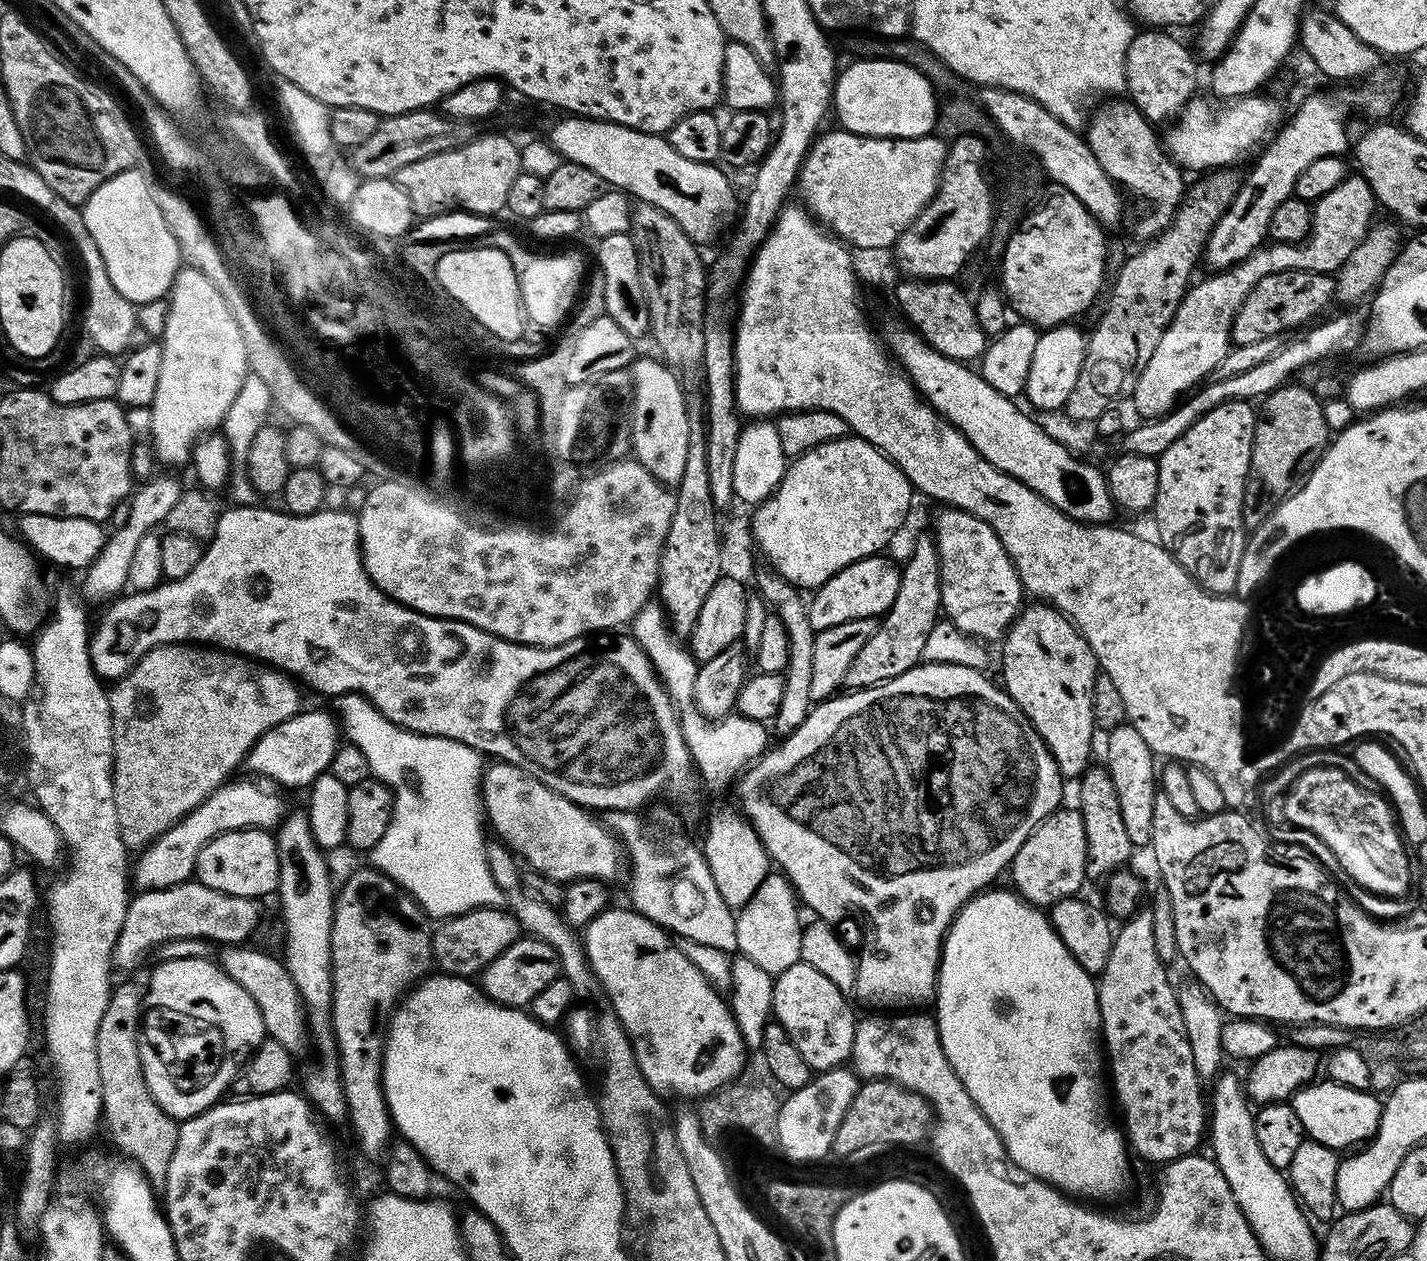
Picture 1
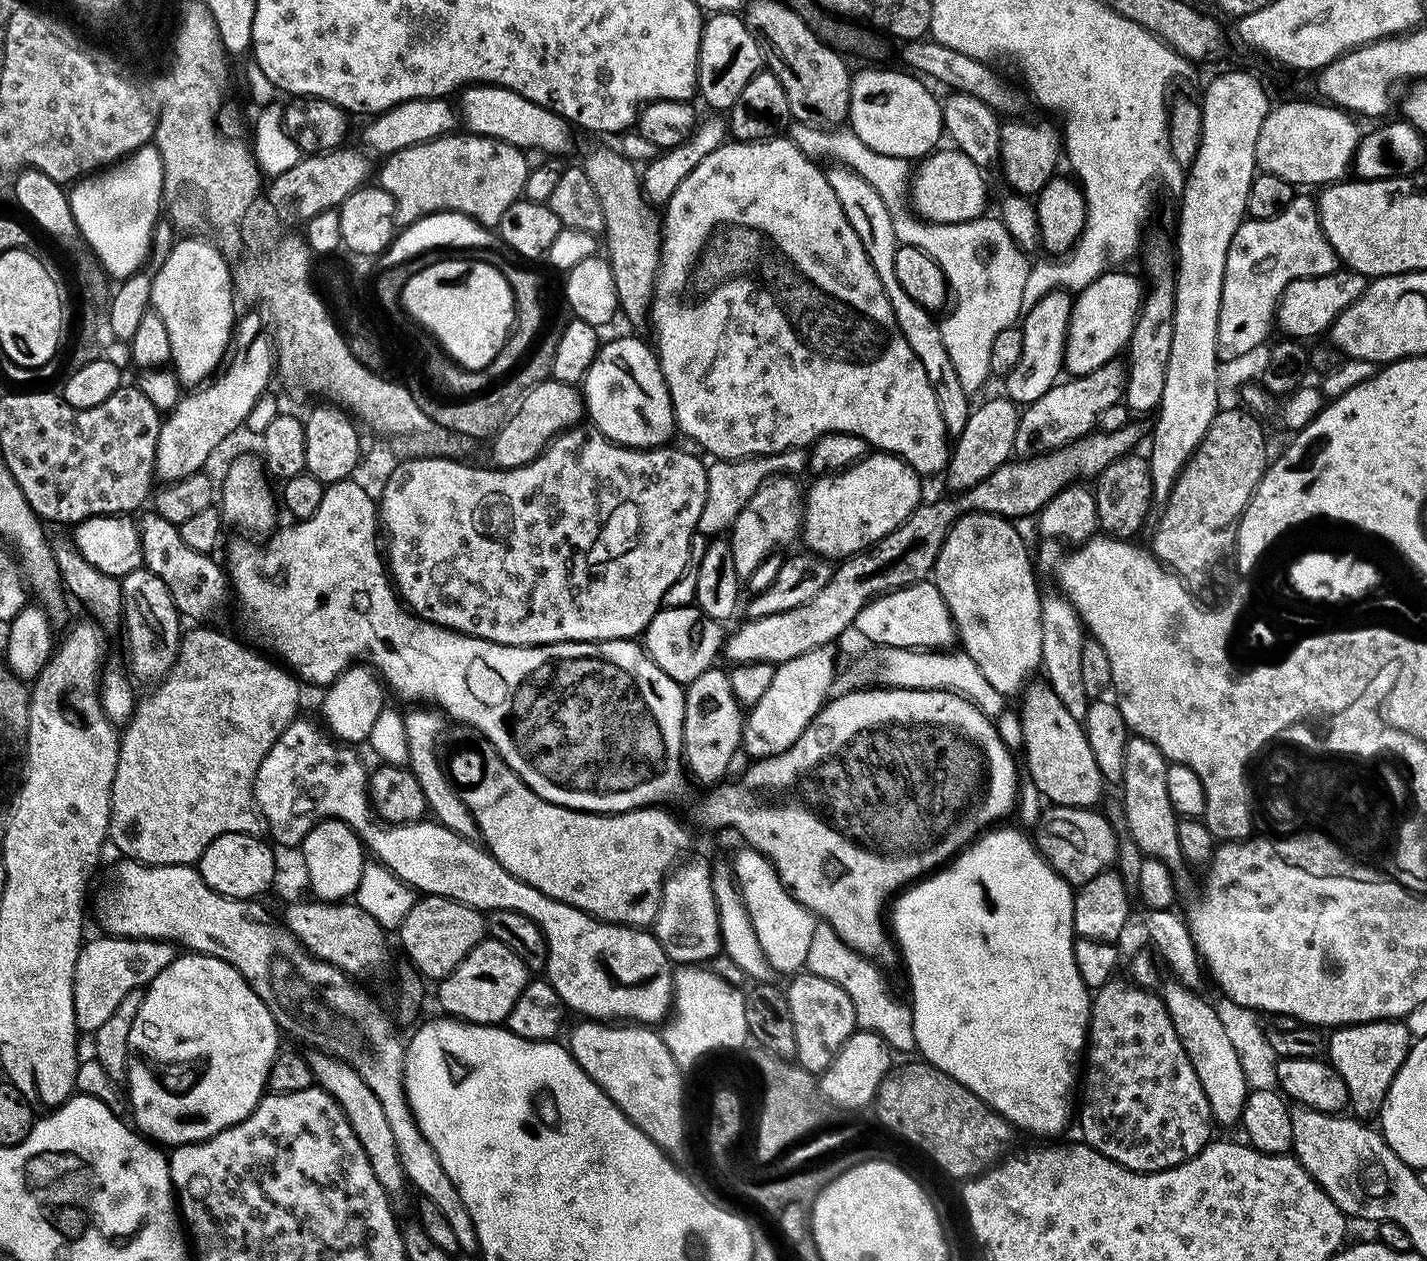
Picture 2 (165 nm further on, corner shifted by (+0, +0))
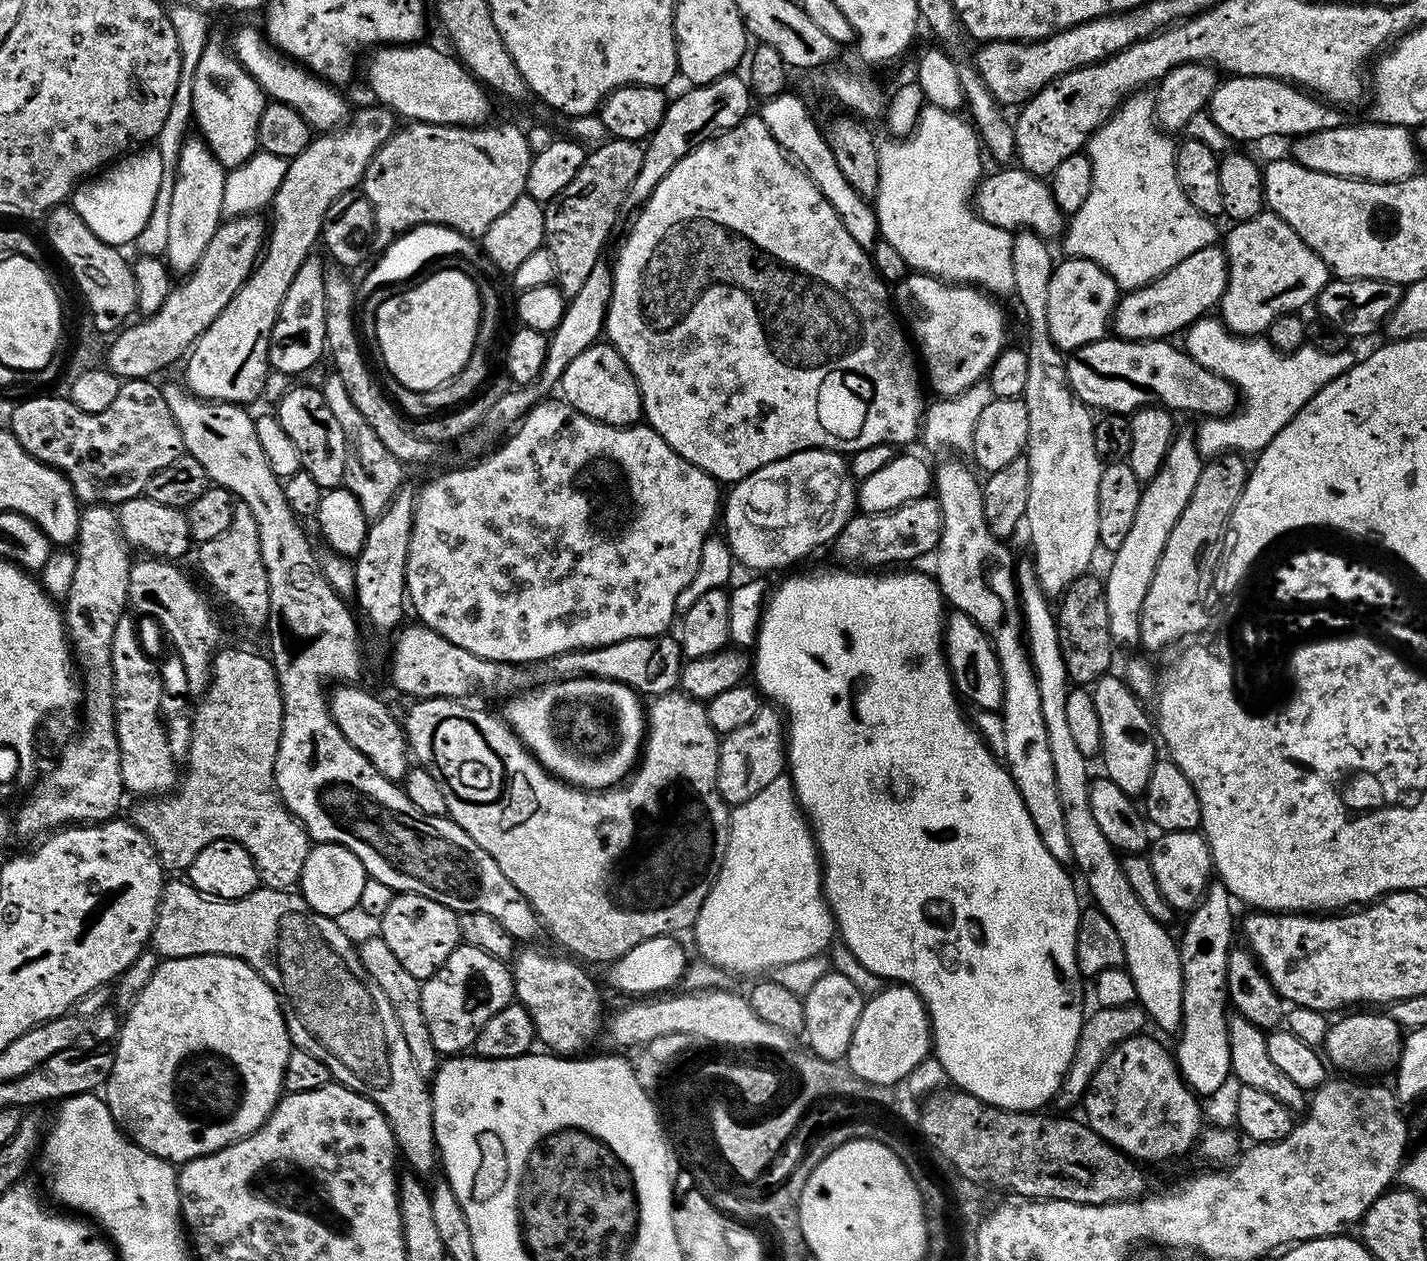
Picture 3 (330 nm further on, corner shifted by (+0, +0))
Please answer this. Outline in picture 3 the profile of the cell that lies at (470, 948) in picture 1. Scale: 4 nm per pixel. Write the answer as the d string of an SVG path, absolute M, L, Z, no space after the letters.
M397 892L386 906L384 913L378 917L378 935L390 946L391 953L402 962L403 969L421 982L428 980L454 954L454 950L462 943L460 939L460 917L450 906L442 906L442 902L434 902L434 898L426 898L426 894L413 892Z

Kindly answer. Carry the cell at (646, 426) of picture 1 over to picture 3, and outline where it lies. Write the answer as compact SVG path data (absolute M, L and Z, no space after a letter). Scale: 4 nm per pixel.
M597 342L582 350L582 354L566 366L566 374L562 374L558 388L564 391L564 403L586 414L586 418L619 428L631 428L641 423L644 407L636 380L618 350L607 342Z

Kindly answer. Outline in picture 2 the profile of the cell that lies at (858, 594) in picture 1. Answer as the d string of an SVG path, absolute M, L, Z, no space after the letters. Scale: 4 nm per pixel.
M935 583L895 588L869 600L855 618L855 631L860 631L869 645L928 650L933 646L951 645L948 643L957 639L956 625Z

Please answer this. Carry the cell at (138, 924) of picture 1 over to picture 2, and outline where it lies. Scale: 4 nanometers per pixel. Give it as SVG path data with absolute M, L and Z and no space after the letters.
M100 934L97 940L89 939L83 945L78 954L78 962L74 966L74 1010L76 1011L76 1027L81 1033L95 1034L98 1026L106 1022L118 1010L122 998L130 994L130 990L147 988L170 962L174 962L178 955L175 943L166 940L131 940L129 936L113 936L111 934Z

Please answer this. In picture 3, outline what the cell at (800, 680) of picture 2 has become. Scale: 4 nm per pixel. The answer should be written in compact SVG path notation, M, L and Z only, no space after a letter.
M762 706L754 718L725 735L720 742L716 789L725 804L735 806L754 798L786 768L786 720L776 706Z

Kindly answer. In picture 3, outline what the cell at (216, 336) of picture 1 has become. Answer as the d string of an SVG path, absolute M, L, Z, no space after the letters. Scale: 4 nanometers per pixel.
M188 138L180 147L180 157L176 163L174 175L176 175L176 181L173 182L172 193L168 196L168 256L166 255L166 263L173 273L187 274L200 261L210 238L214 238L216 229L222 223L226 170L218 162L218 158L214 158L214 154L208 149L208 145L203 140Z

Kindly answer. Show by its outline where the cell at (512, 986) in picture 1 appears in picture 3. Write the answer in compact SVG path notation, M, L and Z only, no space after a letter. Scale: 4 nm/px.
M463 942L420 988L421 1010L430 1028L431 1041L440 1054L467 1053L476 1043L478 1030L482 1030L502 1006L514 1000L511 967L498 958L490 958L486 950Z

